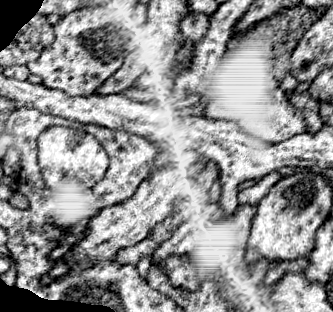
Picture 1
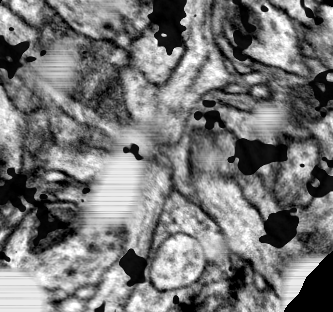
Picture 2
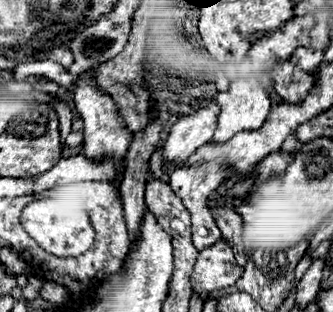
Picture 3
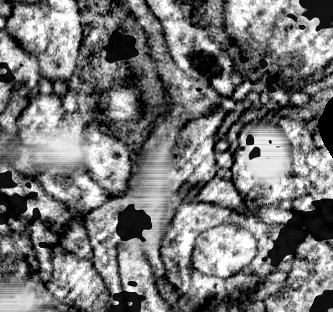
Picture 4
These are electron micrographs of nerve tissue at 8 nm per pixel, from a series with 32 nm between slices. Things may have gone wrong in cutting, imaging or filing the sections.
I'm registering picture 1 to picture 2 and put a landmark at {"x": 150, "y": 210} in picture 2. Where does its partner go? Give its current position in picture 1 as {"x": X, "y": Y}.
{"x": 124, "y": 121}

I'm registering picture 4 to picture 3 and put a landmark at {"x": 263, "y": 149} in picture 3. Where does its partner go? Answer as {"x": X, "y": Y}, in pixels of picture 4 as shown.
{"x": 13, "y": 162}

